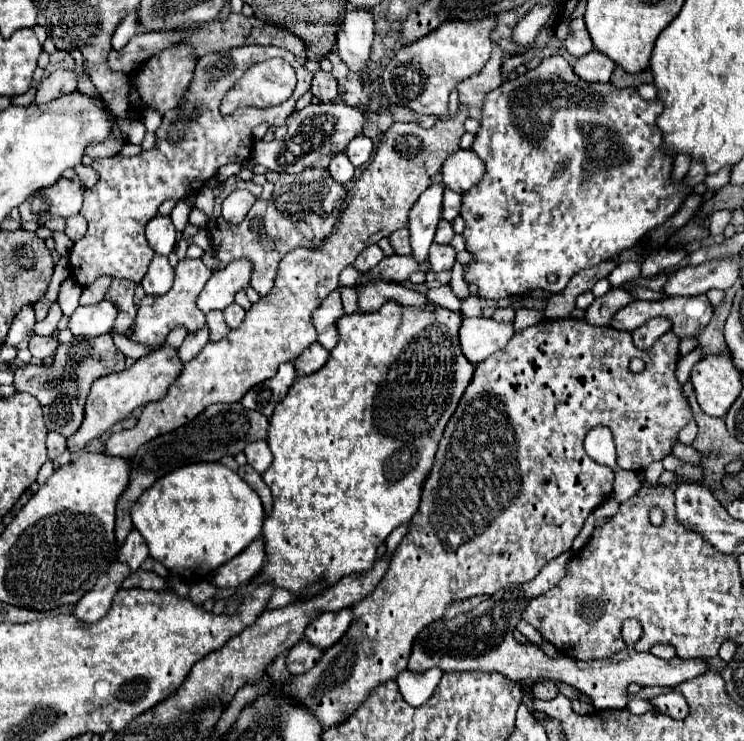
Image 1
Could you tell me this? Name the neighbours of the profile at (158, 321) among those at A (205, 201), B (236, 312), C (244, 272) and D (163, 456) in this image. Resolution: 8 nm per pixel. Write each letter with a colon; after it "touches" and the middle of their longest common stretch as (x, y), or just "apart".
A: apart
B: apart
C: touches (199, 295)
D: apart

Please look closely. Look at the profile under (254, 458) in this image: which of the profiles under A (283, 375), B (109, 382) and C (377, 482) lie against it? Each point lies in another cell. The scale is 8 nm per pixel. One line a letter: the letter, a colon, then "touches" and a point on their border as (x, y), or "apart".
A: apart
B: apart
C: touches (272, 457)

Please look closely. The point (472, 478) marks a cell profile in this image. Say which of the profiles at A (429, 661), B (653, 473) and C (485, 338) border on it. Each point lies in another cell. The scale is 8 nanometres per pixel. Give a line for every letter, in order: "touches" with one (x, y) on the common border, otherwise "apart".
A: touches (532, 578)
B: touches (650, 464)
C: touches (497, 351)

